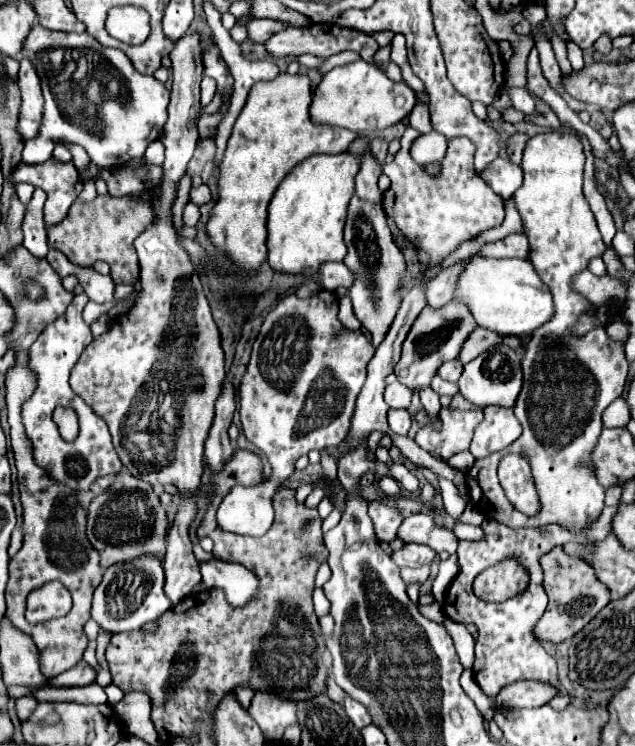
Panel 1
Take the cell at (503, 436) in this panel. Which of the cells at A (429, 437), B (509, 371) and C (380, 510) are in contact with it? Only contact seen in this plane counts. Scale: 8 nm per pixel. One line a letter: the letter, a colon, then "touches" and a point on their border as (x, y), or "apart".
A: touches (475, 427)
B: touches (498, 405)
C: apart

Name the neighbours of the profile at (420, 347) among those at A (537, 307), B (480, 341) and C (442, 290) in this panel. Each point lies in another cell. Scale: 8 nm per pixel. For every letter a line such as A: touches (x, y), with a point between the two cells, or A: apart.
A: touches (467, 310)
B: touches (465, 340)
C: touches (440, 306)

